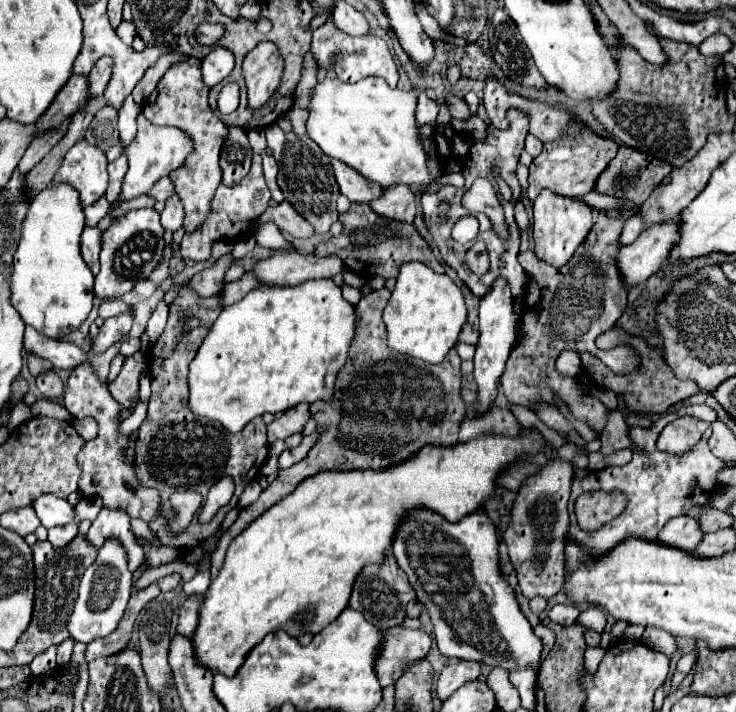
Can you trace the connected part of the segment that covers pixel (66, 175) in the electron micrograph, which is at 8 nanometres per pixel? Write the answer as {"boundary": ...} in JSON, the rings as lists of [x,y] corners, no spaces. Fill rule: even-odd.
{"boundary":[[[86,140],[74,144],[66,152],[64,162],[52,182],[70,184],[80,194],[82,206],[98,202],[108,186],[106,154],[102,154],[98,148],[92,148],[92,144]]]}

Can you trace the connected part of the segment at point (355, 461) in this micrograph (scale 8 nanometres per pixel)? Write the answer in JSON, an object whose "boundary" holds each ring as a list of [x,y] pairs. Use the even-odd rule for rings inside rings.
{"boundary":[[[380,288],[364,296],[356,304],[356,316],[358,316],[356,334],[350,342],[346,364],[338,372],[334,394],[330,400],[316,400],[310,406],[312,418],[318,422],[318,426],[324,428],[324,434],[304,460],[296,462],[288,470],[280,470],[274,482],[260,494],[260,498],[248,508],[244,508],[238,520],[224,532],[224,536],[220,538],[220,546],[210,556],[212,578],[222,568],[230,540],[234,540],[252,520],[256,520],[270,506],[280,502],[284,496],[292,494],[302,480],[324,470],[380,472],[412,458],[424,446],[456,444],[458,426],[460,420],[464,418],[464,402],[460,398],[460,356],[452,348],[448,356],[434,366],[422,360],[414,360],[410,356],[392,354],[384,340],[384,322],[382,322],[382,310],[388,298],[390,290]],[[456,398],[460,398],[458,410],[452,412],[438,410],[454,406],[452,402],[458,402]]]}

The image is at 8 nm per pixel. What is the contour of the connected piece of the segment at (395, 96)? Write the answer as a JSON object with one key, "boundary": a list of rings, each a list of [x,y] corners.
{"boundary":[[[324,78],[312,88],[306,132],[326,156],[352,166],[384,188],[394,184],[430,186],[435,178],[426,168],[426,156],[418,142],[416,98],[416,90],[394,90],[380,78],[364,78],[354,84]]]}

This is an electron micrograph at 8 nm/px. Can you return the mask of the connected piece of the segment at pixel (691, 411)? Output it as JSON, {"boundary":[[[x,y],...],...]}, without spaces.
{"boundary":[[[688,404],[688,406],[682,406],[680,410],[684,410],[684,414],[694,416],[698,420],[706,422],[714,422],[716,420],[716,412],[706,404]]]}

